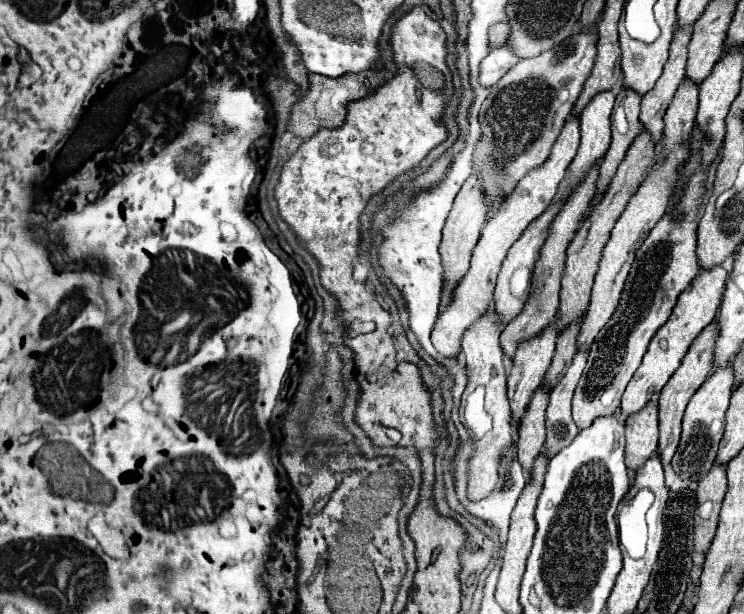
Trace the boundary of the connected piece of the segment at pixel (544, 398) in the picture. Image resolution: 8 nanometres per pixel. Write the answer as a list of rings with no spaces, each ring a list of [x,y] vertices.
[[[541,384],[533,392],[533,396],[525,408],[525,414],[517,426],[517,434],[519,434],[517,460],[521,462],[523,470],[527,470],[527,472],[531,472],[531,464],[533,464],[535,456],[543,450],[543,444],[545,444],[545,412],[547,412],[549,396],[551,396],[551,388]]]

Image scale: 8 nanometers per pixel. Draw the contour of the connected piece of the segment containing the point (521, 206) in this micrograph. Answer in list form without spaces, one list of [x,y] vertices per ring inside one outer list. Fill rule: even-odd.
[[[569,116],[565,126],[561,128],[559,138],[555,140],[555,144],[551,146],[549,158],[533,168],[531,172],[527,172],[519,184],[515,186],[515,190],[503,198],[501,206],[497,208],[497,212],[493,212],[493,216],[489,216],[479,242],[473,248],[471,254],[471,266],[467,270],[467,274],[459,280],[459,284],[453,290],[453,296],[449,298],[449,302],[443,306],[443,310],[439,312],[437,318],[437,326],[431,332],[431,340],[433,346],[443,354],[443,356],[457,356],[461,352],[461,336],[465,332],[465,328],[469,324],[473,324],[473,320],[477,320],[493,302],[493,288],[495,288],[495,280],[501,268],[501,262],[507,256],[507,250],[511,248],[511,244],[523,234],[523,230],[543,214],[543,210],[551,204],[551,200],[555,198],[559,184],[565,176],[565,170],[569,166],[569,162],[573,160],[577,148],[579,148],[579,116]]]

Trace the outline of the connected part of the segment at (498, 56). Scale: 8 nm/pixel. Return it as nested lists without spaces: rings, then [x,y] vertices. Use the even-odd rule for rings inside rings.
[[[503,44],[499,48],[491,48],[491,52],[483,58],[481,62],[481,84],[493,86],[497,84],[515,64],[517,64],[517,54],[509,48],[509,44]]]

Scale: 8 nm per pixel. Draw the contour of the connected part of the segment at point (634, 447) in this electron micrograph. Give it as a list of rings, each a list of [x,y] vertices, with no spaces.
[[[651,400],[645,408],[641,408],[641,412],[635,412],[625,420],[625,436],[627,436],[625,462],[633,472],[657,450],[659,442],[657,412],[659,406],[655,400]]]

